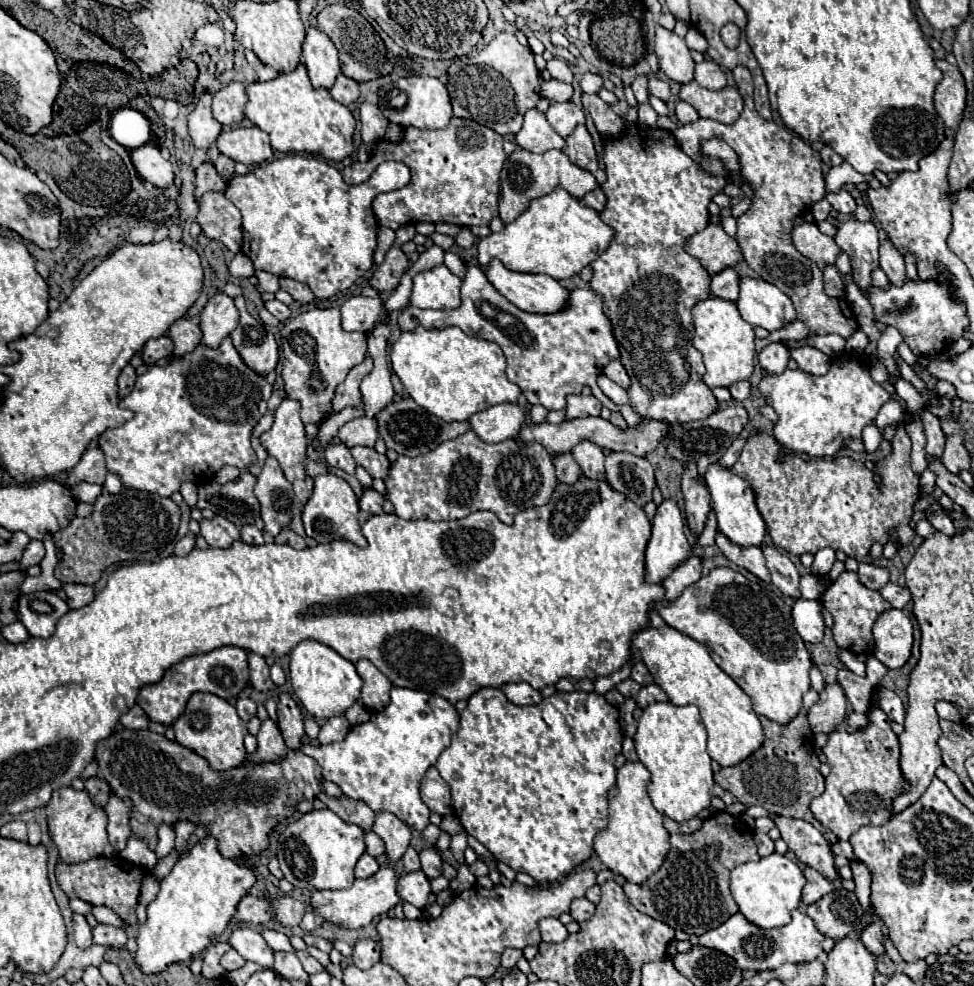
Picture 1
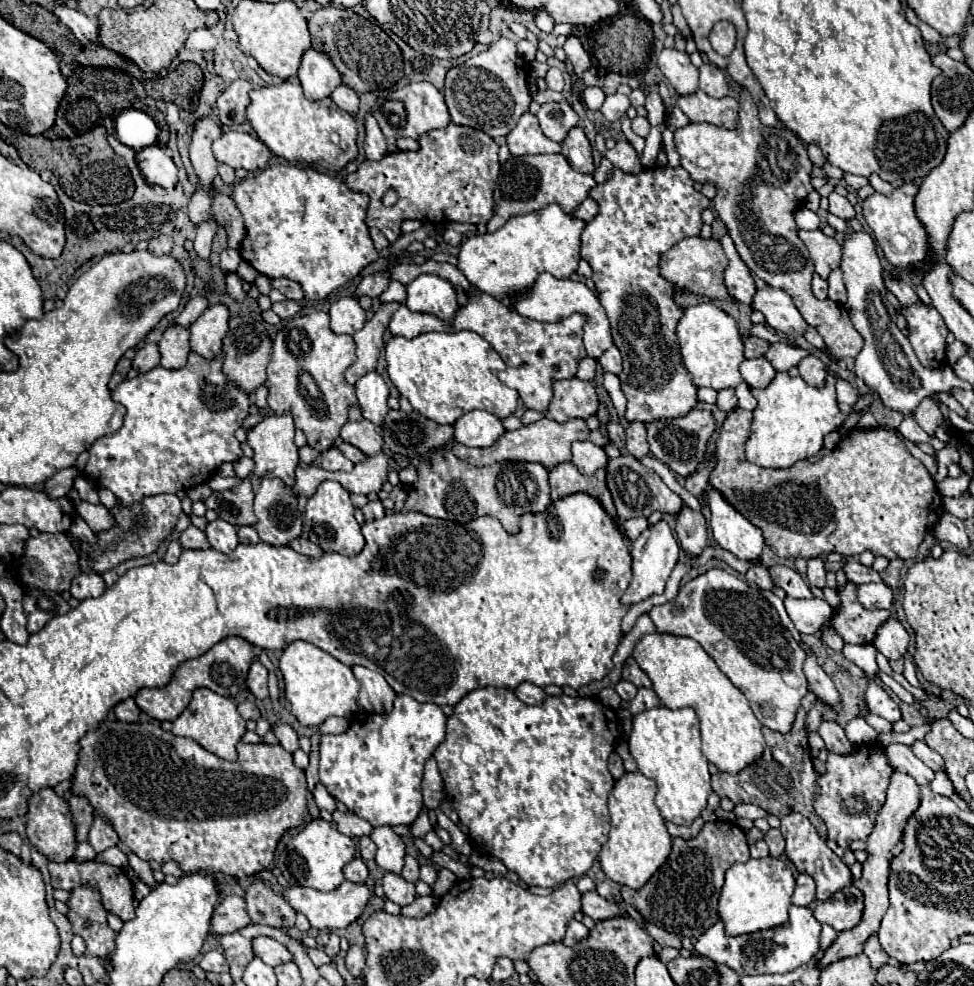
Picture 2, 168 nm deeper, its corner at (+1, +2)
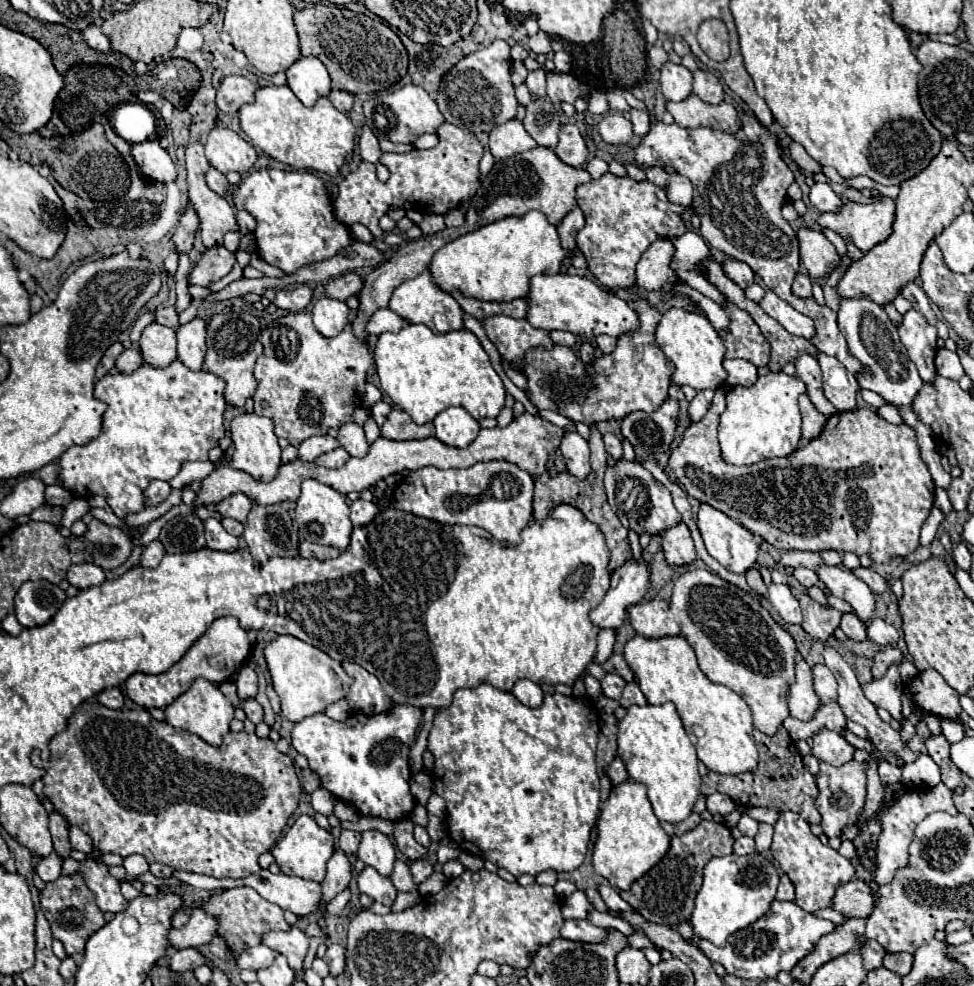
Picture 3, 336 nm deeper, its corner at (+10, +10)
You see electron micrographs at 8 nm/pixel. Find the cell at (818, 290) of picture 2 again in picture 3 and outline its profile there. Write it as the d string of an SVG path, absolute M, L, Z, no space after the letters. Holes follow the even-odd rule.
M806 273L796 275L796 279L792 283L792 293L796 297L804 297L804 299L812 297L812 281L810 281L810 277Z

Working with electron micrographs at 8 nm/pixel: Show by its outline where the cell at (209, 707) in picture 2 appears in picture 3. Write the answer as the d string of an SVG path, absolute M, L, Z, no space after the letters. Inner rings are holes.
M196 679L186 693L182 693L172 705L164 709L164 713L166 713L166 723L170 723L176 729L184 729L188 733L198 735L214 747L222 743L224 735L230 731L230 721L234 719L232 703L220 693L220 689L214 683L206 679Z

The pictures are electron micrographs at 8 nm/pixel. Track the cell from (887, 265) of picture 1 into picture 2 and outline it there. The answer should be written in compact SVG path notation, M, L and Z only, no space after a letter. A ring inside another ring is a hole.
M885 275L885 287L899 299L901 305L911 307L915 303L921 303L917 293L913 291L911 285L907 285L903 279L893 279L893 275Z

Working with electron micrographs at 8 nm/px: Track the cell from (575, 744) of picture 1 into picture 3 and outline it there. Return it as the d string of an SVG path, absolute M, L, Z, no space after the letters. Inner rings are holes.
M478 685L474 689L458 689L454 693L454 699L448 707L442 707L436 717L434 717L434 725L430 729L428 735L428 751L434 755L434 771L432 771L432 779L434 779L434 793L440 795L446 801L446 827L450 837L460 845L462 851L470 853L470 855L478 855L482 859L492 861L496 867L504 867L506 871L510 871L512 875L538 875L542 871L574 871L582 865L586 851L588 851L588 843L590 843L590 833L596 827L596 819L600 815L600 779L596 773L596 759L594 759L594 751L596 751L596 743L598 743L598 711L596 707L590 703L590 699L586 697L566 697L560 693L548 695L544 697L544 703L536 709L522 705L512 693L496 689L492 685Z

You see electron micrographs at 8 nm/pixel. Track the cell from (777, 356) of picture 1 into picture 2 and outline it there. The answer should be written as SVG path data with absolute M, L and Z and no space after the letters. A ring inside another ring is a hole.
M765 357L745 359L745 361L739 365L739 371L741 371L743 381L745 381L749 387L755 387L755 389L767 387L767 383L771 383L771 379L775 377L775 369L771 367L771 363L769 363Z

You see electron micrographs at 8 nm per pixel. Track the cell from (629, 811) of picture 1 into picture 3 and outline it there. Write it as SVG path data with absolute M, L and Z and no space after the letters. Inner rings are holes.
M626 779L618 785L614 785L610 791L610 797L602 803L602 811L598 817L598 837L594 843L594 857L592 857L596 873L600 873L604 879L608 879L610 885L614 885L618 889L628 889L650 867L654 867L654 863L658 863L662 859L662 855L668 851L668 847L670 847L670 837L660 827L660 821L656 819L656 815L652 811L652 805L646 797L646 787L632 779Z

